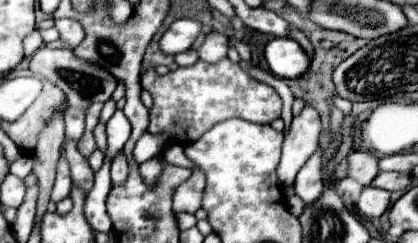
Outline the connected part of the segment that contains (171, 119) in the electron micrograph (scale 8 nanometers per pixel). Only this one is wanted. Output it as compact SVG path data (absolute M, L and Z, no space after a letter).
M227 57L217 65L197 61L191 67L179 67L166 75L158 75L153 67L149 67L141 75L141 85L153 97L153 107L149 109L149 133L169 133L185 143L197 141L213 125L231 117L247 119L251 123L271 123L281 117L283 103L279 93L271 85L251 79Z

